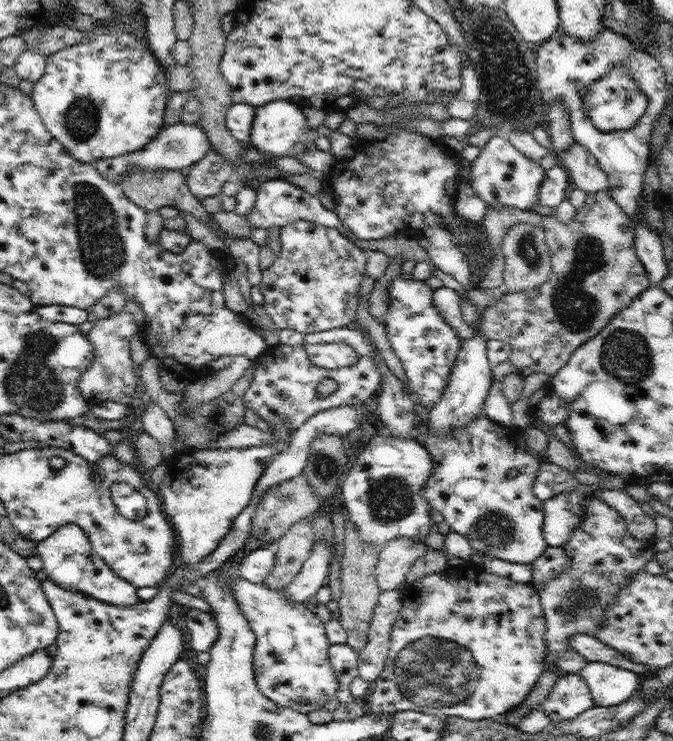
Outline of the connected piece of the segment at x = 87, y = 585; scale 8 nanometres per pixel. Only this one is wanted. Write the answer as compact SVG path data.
M67 523L37 543L37 554L43 561L43 569L48 578L64 589L82 591L113 605L130 606L140 603L137 588L114 573L110 565L94 552L86 532L78 524Z

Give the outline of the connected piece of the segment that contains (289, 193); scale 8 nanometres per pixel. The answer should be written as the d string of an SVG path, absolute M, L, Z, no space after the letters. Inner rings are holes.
M276 178L267 181L261 180L256 185L256 200L254 207L250 209L246 219L253 228L269 229L271 226L293 224L296 220L308 220L311 223L324 225L328 228L337 229L344 237L350 237L351 231L341 222L336 211L326 208L322 201L298 186L284 179Z

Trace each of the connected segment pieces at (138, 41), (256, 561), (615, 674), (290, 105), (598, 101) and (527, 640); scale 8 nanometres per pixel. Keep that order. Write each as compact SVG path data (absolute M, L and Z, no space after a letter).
M109 20L87 31L88 41L82 41L47 58L44 75L34 83L32 101L42 117L50 135L64 145L64 149L82 163L94 164L96 159L104 159L136 152L156 140L158 132L166 126L164 114L166 102L172 92L168 87L168 77L160 67L150 47L144 50L144 39L134 32L129 32L124 24L115 24Z
M263 545L241 560L240 574L250 582L256 584L264 583L264 580L270 575L272 568L274 568L275 562L275 547Z
M587 661L580 675L588 683L595 706L614 706L627 702L642 682L641 676L606 662Z
M278 99L256 107L255 111L248 143L250 147L270 156L293 156L295 158L308 149L317 148L315 140L320 134L308 126L302 105L297 105L291 100Z
M626 63L612 65L604 77L592 81L582 91L582 104L592 120L592 124L602 132L628 130L642 118L649 104L638 83L628 75Z
M466 560L465 564L448 565L443 571L430 573L412 584L406 584L402 591L404 592L404 599L399 610L400 614L392 626L390 648L384 663L384 670L375 680L376 686L374 686L373 694L367 697L373 714L394 716L398 712L415 711L444 718L458 716L466 720L502 719L510 710L514 710L516 706L525 702L544 672L544 657L546 657L546 640L544 640L546 618L542 610L540 596L532 584L514 582L506 577L486 571L482 563L475 564Z

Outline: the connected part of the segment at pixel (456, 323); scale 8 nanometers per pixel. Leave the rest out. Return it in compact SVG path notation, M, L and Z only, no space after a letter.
M442 287L434 290L432 305L438 310L438 314L452 326L452 330L462 338L468 339L478 333L479 328L468 325L462 319L462 298L454 290Z

